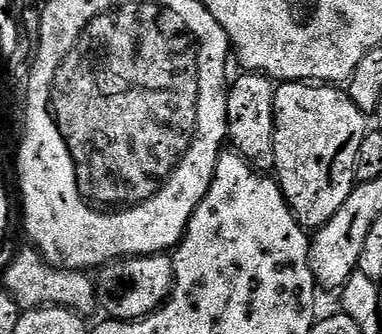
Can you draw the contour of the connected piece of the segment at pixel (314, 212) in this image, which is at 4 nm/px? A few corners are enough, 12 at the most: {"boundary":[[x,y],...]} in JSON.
{"boundary":[[281,82],[277,187],[302,229],[346,203],[333,184],[363,116],[337,86]]}

